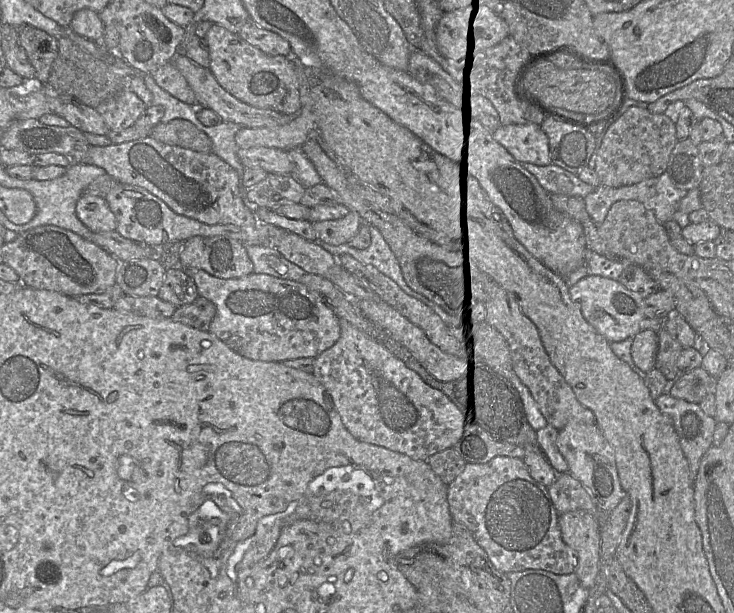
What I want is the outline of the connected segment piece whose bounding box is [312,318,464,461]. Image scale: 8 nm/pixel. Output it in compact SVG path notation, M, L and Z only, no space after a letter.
M340 318L339 322L341 328L340 338L331 347L324 350L314 358L312 373L324 385L327 392L331 396L334 406L347 430L360 441L382 446L389 450L405 454L414 460L427 460L430 456L437 452L452 448L462 436L464 419L448 397L440 390L427 384L417 372L410 369L401 359L393 355L373 336L360 330L345 319Z

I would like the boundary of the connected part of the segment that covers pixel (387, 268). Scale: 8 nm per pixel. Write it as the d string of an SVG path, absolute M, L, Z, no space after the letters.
M369 225L370 244L365 249L351 247L349 245L330 245L326 242L315 238L314 242L319 243L324 249L338 257L340 254L349 254L355 259L371 264L381 273L391 278L406 294L420 300L431 310L433 310L441 319L449 316L440 306L426 298L425 296L412 290L405 282L399 263L390 249L389 245L383 238L381 232L374 225Z

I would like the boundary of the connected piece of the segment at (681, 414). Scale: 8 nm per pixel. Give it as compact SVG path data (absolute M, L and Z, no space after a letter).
M669 393L660 395L655 404L672 420L680 446L696 477L702 457L714 445L716 419L704 413L698 404L675 398Z

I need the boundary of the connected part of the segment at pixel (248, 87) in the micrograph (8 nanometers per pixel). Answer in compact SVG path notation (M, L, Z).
M213 23L207 31L208 69L218 84L238 100L257 108L296 115L301 109L297 65L293 57L268 55L250 45L238 34Z

